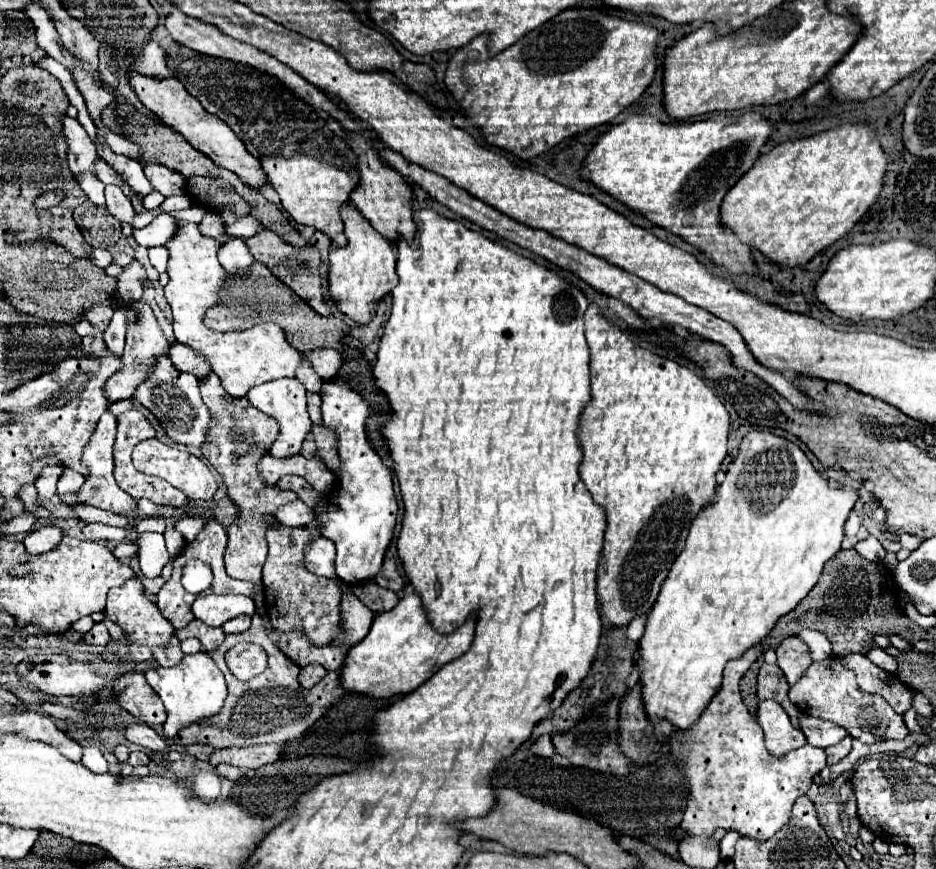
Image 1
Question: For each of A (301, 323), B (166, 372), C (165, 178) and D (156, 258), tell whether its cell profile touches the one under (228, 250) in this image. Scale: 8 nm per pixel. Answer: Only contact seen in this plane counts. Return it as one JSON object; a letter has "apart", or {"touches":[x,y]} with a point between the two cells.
{"A":{"touches":[241,270]},"B":"apart","C":"apart","D":"apart"}

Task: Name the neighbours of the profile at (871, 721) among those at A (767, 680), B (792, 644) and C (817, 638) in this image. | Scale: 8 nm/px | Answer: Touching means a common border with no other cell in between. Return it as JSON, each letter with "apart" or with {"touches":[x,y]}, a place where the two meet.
{"A":{"touches":[793,701]},"B":{"touches":[803,675]},"C":{"touches":[822,659]}}

